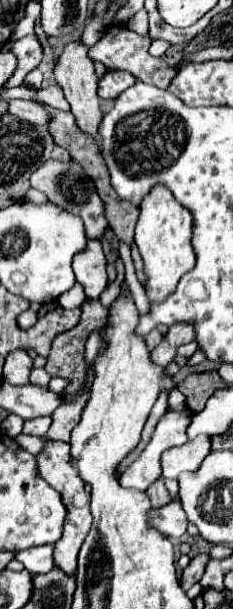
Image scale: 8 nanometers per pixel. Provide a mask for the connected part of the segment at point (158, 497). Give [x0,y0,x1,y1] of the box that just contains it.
[147,480,173,506]

